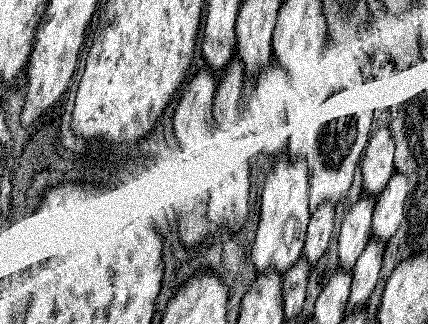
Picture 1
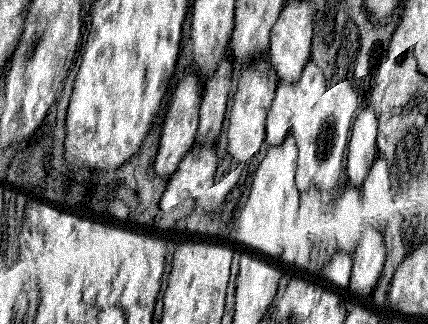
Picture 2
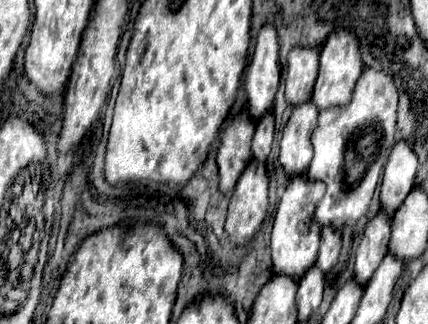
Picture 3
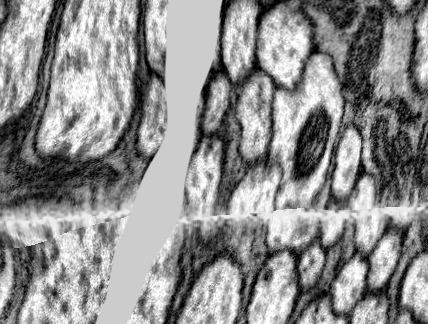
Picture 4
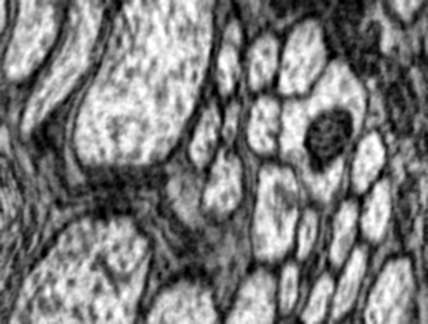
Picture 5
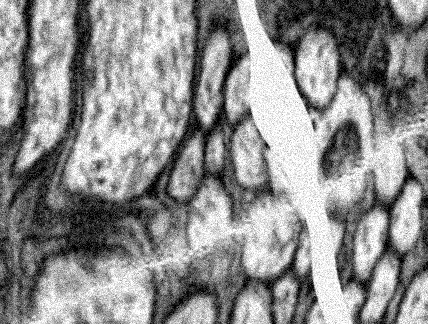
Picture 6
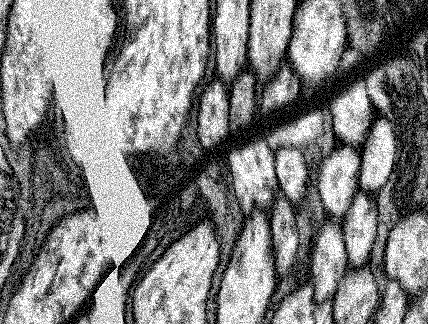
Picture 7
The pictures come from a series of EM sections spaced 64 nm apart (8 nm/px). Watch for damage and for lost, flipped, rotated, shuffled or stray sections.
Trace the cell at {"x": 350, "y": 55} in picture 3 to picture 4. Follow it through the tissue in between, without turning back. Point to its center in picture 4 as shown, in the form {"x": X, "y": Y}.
{"x": 284, "y": 42}

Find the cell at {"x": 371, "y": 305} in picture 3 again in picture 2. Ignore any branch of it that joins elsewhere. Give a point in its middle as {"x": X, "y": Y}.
{"x": 368, "y": 260}

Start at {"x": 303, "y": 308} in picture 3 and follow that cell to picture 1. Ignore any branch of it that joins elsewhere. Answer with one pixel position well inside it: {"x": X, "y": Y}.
{"x": 296, "y": 281}

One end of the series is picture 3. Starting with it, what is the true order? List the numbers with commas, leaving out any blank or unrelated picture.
3, 5, 6, 1, 4, 7, 2

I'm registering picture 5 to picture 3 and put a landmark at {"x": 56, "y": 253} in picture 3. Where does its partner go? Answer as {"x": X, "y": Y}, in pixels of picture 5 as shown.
{"x": 31, "y": 247}

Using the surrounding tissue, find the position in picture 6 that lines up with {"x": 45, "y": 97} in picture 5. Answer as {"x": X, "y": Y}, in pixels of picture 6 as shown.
{"x": 40, "y": 143}

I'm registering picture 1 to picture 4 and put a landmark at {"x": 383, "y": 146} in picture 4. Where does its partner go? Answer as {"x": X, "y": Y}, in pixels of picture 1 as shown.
{"x": 416, "y": 141}

